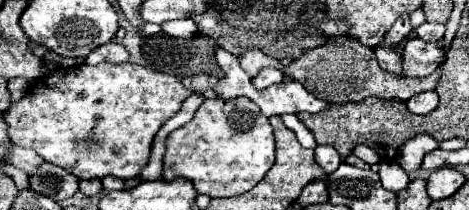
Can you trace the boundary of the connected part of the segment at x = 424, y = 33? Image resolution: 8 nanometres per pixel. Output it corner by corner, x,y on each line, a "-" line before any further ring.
422,23
418,29
416,29
416,35
420,39
424,39
426,43
436,43
438,39
442,39
444,35
444,25
436,25
436,23

